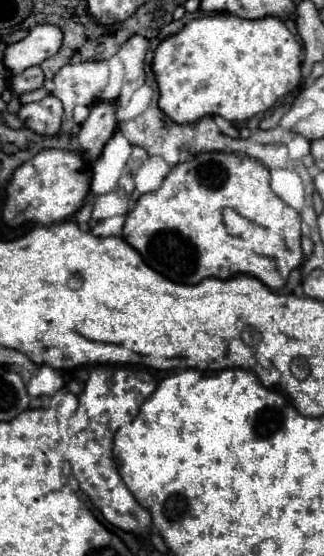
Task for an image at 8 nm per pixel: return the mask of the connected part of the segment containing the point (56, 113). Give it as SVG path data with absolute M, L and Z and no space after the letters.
M46 96L40 102L24 104L18 110L18 118L24 122L24 126L42 136L58 134L62 126L62 116L62 102L56 96Z

